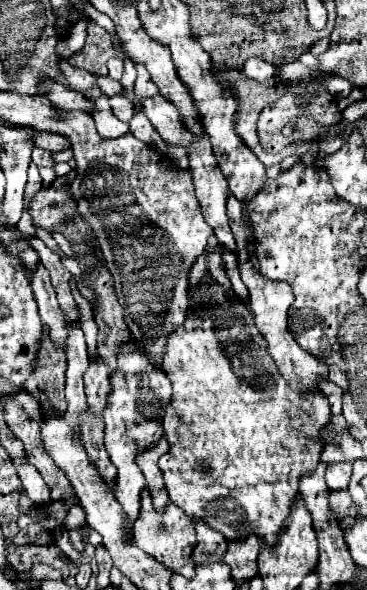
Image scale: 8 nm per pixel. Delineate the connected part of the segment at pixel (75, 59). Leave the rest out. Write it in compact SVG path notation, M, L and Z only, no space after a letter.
M91 23L87 29L87 41L83 45L83 49L75 55L69 57L69 63L75 67L81 67L85 71L97 71L97 73L105 73L107 67L105 63L113 57L113 47L111 47L111 35L101 29L99 25Z

